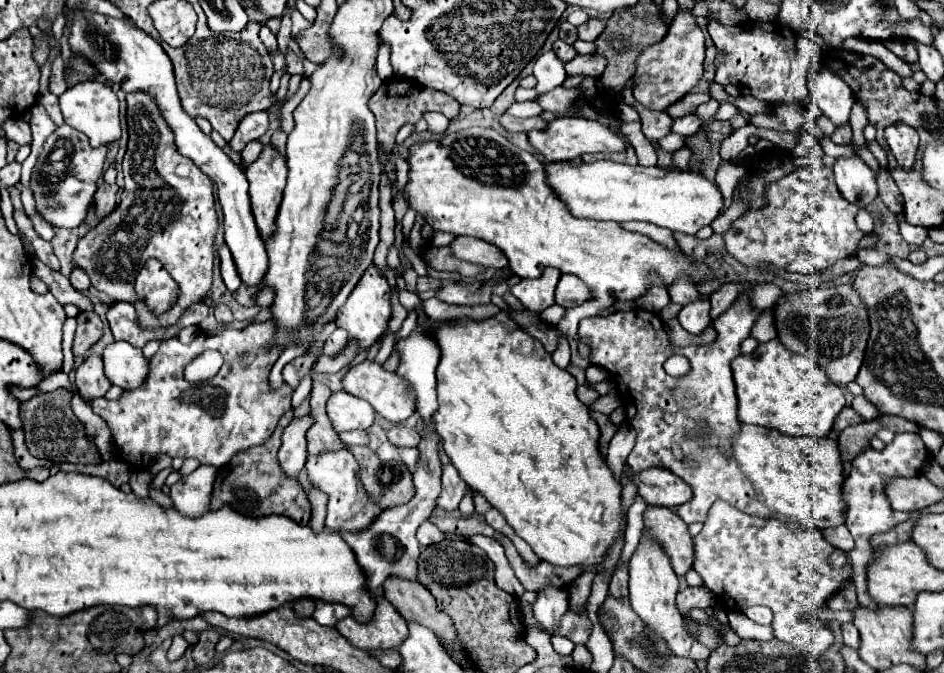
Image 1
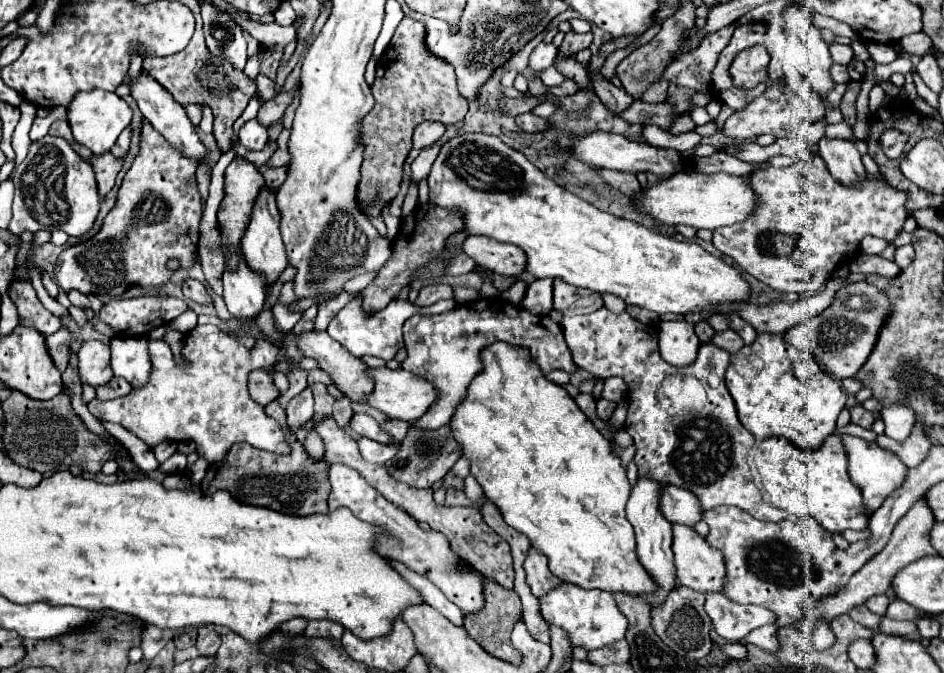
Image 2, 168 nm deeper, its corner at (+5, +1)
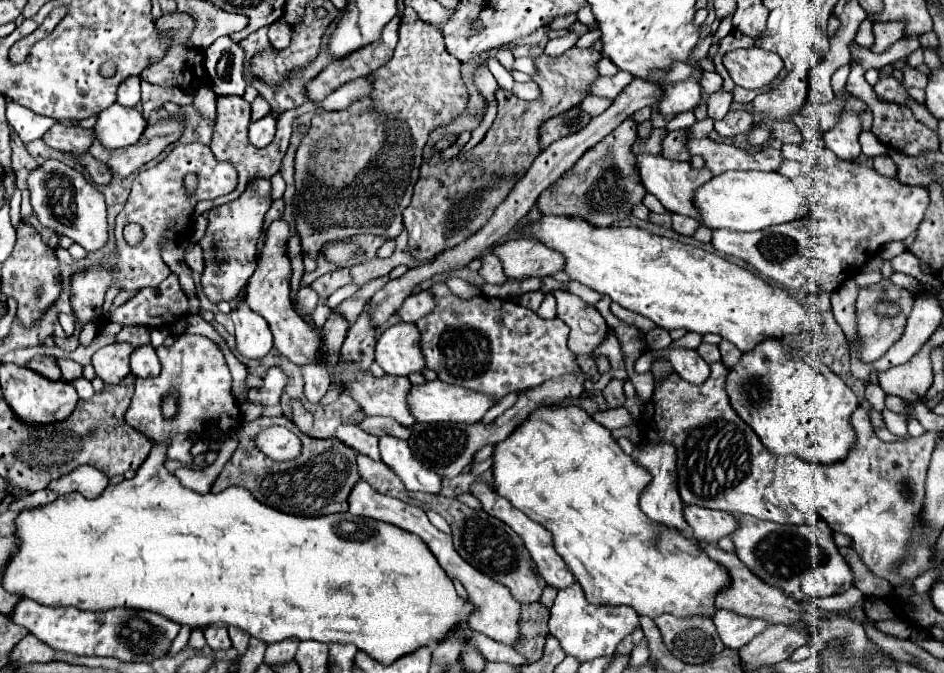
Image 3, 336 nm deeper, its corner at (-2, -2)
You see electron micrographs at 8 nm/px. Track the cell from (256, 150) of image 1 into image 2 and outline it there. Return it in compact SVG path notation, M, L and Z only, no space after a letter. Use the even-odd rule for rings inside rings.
M256 119L244 123L242 129L240 129L240 143L248 151L262 151L266 147L266 143L268 143L266 127L262 127Z

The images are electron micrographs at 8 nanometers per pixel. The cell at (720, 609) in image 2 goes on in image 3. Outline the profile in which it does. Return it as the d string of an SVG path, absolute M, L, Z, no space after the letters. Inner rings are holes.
M719 610L719 614L715 614L713 622L717 626L721 642L725 644L725 648L731 648L731 650L739 650L755 634L759 634L761 630L765 630L765 626L769 626L769 624L765 624L765 620L739 616L731 610Z

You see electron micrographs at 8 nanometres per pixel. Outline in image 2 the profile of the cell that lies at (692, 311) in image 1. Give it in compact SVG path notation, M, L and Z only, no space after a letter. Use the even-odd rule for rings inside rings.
M662 321L660 323L660 353L662 359L670 365L684 367L694 361L694 355L700 347L700 341L694 333L694 323L682 321Z

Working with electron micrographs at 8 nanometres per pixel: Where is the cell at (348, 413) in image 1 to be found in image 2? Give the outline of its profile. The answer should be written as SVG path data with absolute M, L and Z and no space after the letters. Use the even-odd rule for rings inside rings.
M354 413L354 417L350 419L350 427L352 427L356 433L360 433L360 435L364 435L364 437L368 437L368 439L374 439L374 441L378 441L378 443L394 443L394 441L380 429L380 425L374 421L374 417L370 417L370 415L366 415L366 413Z

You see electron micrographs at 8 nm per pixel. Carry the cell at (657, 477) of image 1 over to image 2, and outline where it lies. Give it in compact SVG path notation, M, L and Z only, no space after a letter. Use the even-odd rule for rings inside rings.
M662 485L662 497L660 497L660 513L670 523L682 523L682 525L694 525L702 519L702 509L698 507L698 499L694 493L676 487L676 485Z

